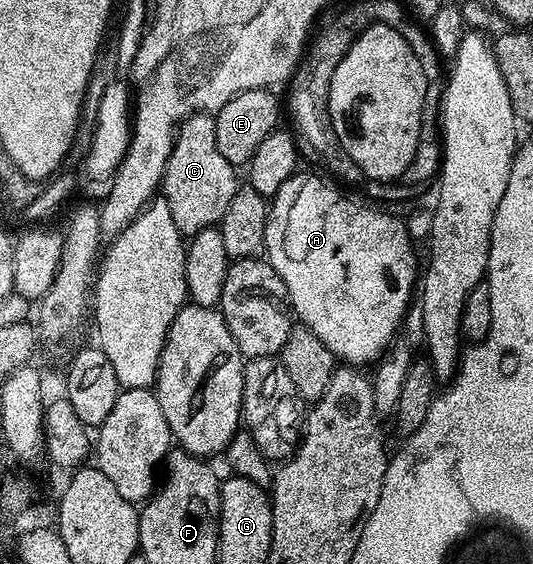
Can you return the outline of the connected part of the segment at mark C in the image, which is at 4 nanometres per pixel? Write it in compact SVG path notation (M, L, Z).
M212 114L192 115L177 128L177 140L173 143L159 191L167 201L167 209L171 209L171 217L175 217L175 225L182 236L192 237L203 229L220 224L239 186L237 171L238 168L219 153Z

